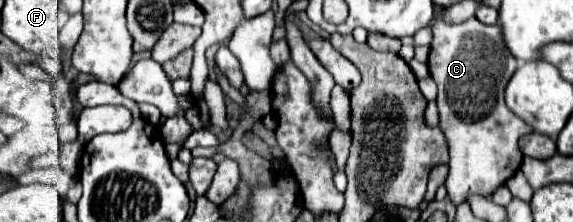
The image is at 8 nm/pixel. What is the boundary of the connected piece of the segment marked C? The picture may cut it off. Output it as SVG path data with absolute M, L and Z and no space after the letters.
M474 16L462 24L434 24L434 40L430 46L428 68L438 84L440 128L450 146L450 174L446 180L448 196L454 206L468 202L470 194L490 198L490 194L506 184L522 164L518 140L534 132L530 124L512 114L504 102L504 88L516 72L518 64L508 52L500 26L486 26Z

